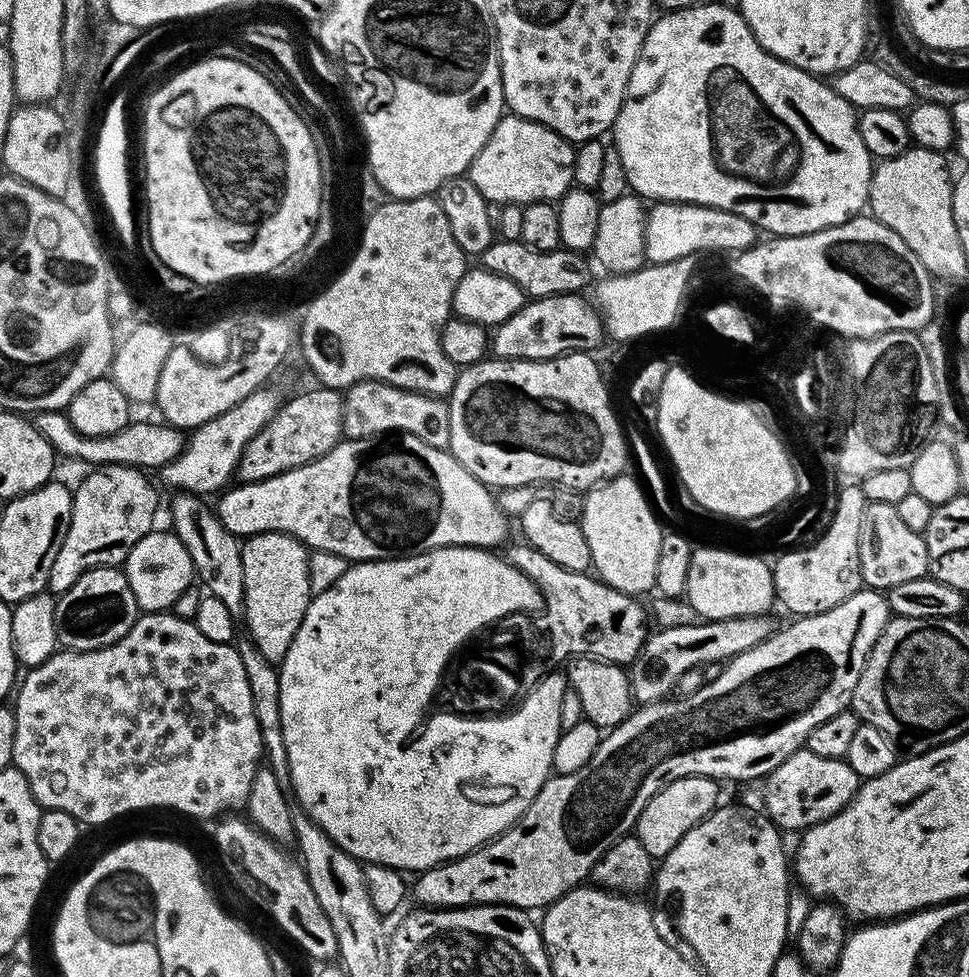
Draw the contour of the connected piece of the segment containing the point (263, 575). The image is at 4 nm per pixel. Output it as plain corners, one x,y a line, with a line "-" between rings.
267,532
257,536
249,536
243,541
242,571
245,574
245,618
255,646
264,658
272,665
279,665
286,658
286,650
290,650
290,642
294,642
294,634
298,634
298,626
302,626
302,618
313,598
310,590
310,570
308,558
310,552
301,540
295,536
287,536
285,532

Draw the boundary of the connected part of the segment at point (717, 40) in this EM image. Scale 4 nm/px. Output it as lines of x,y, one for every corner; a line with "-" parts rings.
701,2
693,8
677,8
668,10
663,13
665,16
653,19
652,29
646,34
644,45
640,51
638,62
634,66
634,70
630,74
630,82
628,89
624,95
624,105
620,107
620,113
614,125
614,133
616,132
616,140
614,147
618,150
618,154
622,158
622,166
626,166
626,178
628,179
628,187
635,195
643,198
648,202
671,202
674,204
701,204
707,208
717,208
718,210
726,210
738,214
742,218
746,218
752,224
755,224
761,233
777,236
801,236
802,234
810,234
818,230
826,230
830,226
838,226
842,222
851,220
853,216
859,216
865,211
868,203
868,188
872,184
872,169
874,167
874,157
866,150
866,142
862,142
862,134
860,133
860,125
858,123
857,109
852,107
850,102
846,102
846,98
842,98
836,91
832,89
831,83
825,82
821,77
813,76
810,72
804,72
801,68
796,68
793,64
788,64
784,60
778,59
767,52
763,46
756,41
754,34
750,30
750,26
744,21
744,17
740,15
735,7
727,8
724,4
708,4

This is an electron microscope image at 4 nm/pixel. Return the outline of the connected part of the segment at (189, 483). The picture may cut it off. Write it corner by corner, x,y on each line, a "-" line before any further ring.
265,386
254,390
254,394
246,394
242,402
230,406
230,410
218,414
218,418
210,418
210,422
195,429
187,437
178,458
159,469
158,476
177,493
192,493
203,498
208,496
207,492
219,493
229,483
227,480
236,476
236,467
240,465
250,438
254,438
254,434
258,434
258,430
262,430
276,416
282,403
282,395
272,387

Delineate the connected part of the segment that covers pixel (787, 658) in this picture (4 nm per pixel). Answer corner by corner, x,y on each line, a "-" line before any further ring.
861,590
822,614
801,616
793,619
791,621
793,624
786,625
781,632
780,629
773,631
772,636
766,638
758,646
727,661
722,674
714,681
704,683
692,697
680,700
669,698
637,707
632,715
625,718
618,727
611,729
601,739
590,762
586,766
582,766
582,770
578,770
574,774
549,775
542,790
538,790
534,802
530,802
530,806
512,827
501,832
496,839
489,840
487,844
475,848
474,851
466,856
461,856
458,860
450,860
446,864
438,865
437,868
425,868
423,872
419,873
415,877
416,896
420,899
419,903
430,908
470,908
473,904
505,904
511,908
543,910
549,904
553,904
559,896
565,896
572,888
583,885
589,879
594,862
598,862
598,858
602,858
602,854
606,854
606,850
610,850
610,846
614,846
616,840
629,835
635,829
636,820
650,802
650,798
654,798
654,794
658,794
658,790
662,790
670,782
687,776
709,776
710,779
717,782
756,779
759,781
761,778
769,776
778,766
782,766
782,762
786,762
786,758
790,758
790,754
794,754
799,748
807,745
808,735
810,730
814,730
814,726
826,722
826,718
834,718
834,714
845,711
851,705
854,686
858,686
858,678
866,666
866,658
870,654
874,642
878,642
889,619
890,609
885,593
880,590

